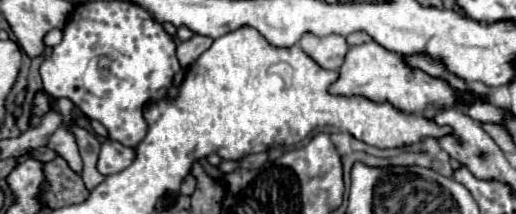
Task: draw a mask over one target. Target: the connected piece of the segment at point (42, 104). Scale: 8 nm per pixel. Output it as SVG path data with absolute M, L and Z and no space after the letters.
M40 93L40 95L36 95L36 105L34 105L34 121L32 121L32 125L38 125L40 123L40 119L42 119L42 115L46 115L48 113L48 109L50 109L50 95L46 95L46 93Z

